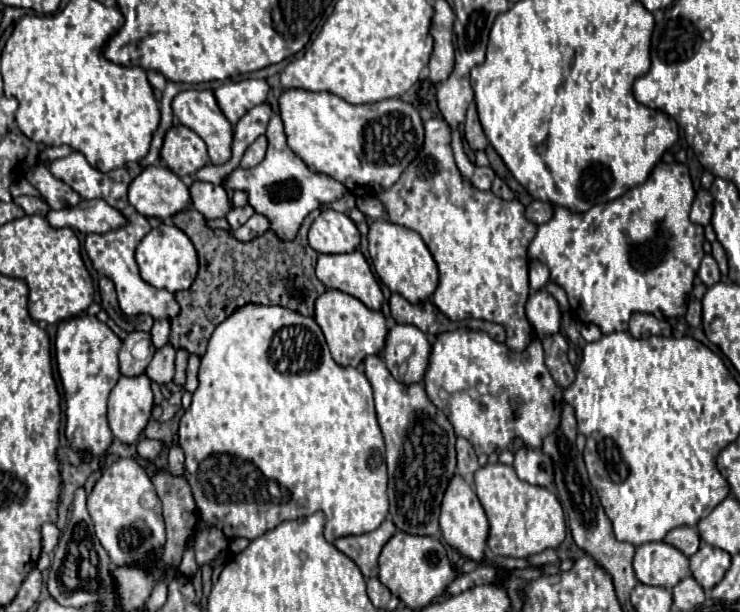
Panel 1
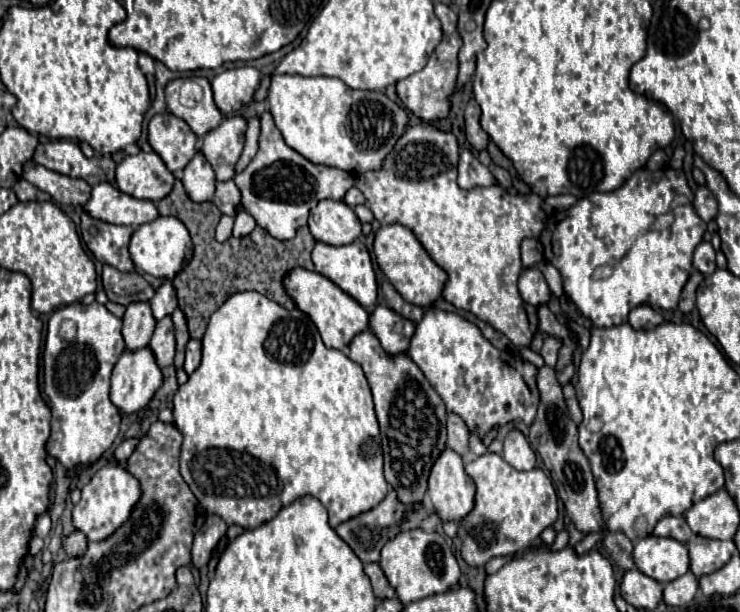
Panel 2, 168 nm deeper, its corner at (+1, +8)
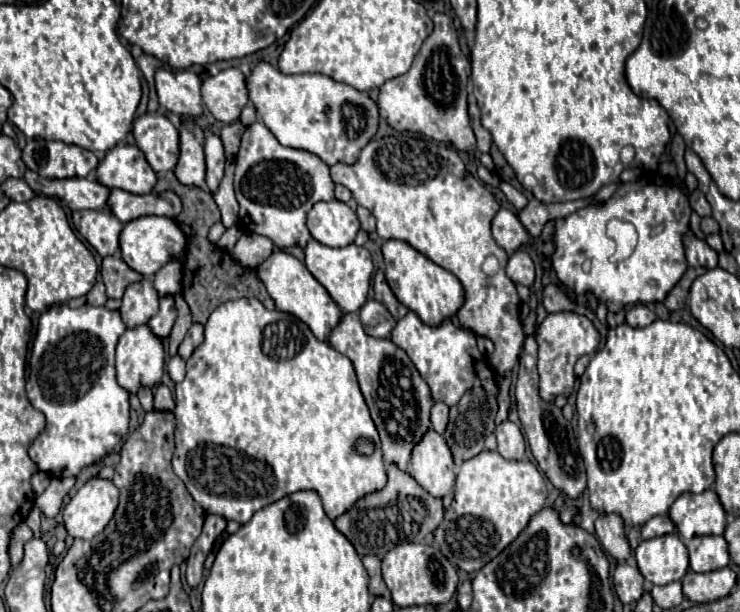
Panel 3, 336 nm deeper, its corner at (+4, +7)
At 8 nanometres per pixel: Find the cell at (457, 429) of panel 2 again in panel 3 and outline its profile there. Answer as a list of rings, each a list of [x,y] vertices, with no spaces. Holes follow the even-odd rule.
[[[434,403],[432,409],[430,409],[430,421],[432,421],[432,427],[434,427],[438,433],[444,433],[446,423],[448,423],[448,405],[444,405],[444,403]]]

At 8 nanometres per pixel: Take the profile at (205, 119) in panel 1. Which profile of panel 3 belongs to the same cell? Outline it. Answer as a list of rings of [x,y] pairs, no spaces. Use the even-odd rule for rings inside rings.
[[[160,67],[156,71],[156,93],[162,107],[176,115],[198,117],[202,113],[200,79],[192,71],[168,71]]]

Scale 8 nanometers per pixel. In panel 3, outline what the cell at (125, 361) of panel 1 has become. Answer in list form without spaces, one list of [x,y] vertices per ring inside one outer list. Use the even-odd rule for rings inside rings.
[[[142,277],[140,281],[128,285],[124,297],[120,315],[126,327],[136,327],[142,323],[148,323],[152,315],[156,315],[158,309],[158,293],[148,277]]]

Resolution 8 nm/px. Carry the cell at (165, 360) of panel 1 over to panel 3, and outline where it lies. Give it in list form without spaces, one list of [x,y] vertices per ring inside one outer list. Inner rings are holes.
[[[160,297],[160,309],[158,313],[148,321],[152,331],[158,337],[168,337],[172,325],[176,319],[176,307],[174,307],[174,297]]]

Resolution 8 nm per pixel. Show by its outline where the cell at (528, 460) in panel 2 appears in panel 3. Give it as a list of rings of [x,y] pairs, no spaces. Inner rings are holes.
[[[502,421],[500,425],[496,425],[496,439],[498,439],[498,453],[504,459],[524,459],[526,453],[526,443],[522,437],[522,431],[516,423],[512,421]]]

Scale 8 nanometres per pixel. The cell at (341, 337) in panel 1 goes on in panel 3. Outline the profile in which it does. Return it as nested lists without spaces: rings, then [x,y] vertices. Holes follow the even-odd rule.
[[[274,249],[272,255],[256,267],[256,273],[260,273],[260,281],[264,281],[264,287],[268,289],[268,295],[274,299],[278,311],[298,317],[312,329],[316,339],[326,341],[328,333],[338,325],[342,311],[332,301],[328,291],[312,277],[312,273],[306,269],[306,265],[300,259],[292,257],[290,253]]]

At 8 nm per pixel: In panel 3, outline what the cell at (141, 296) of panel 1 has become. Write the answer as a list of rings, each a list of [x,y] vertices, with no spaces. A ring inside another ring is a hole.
[[[82,209],[72,213],[72,223],[100,257],[114,255],[120,249],[118,239],[122,223],[112,213],[100,209]]]

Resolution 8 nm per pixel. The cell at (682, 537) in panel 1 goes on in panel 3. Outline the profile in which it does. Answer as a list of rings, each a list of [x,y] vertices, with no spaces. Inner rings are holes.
[[[660,515],[660,517],[652,517],[644,527],[642,527],[642,539],[652,539],[652,537],[660,537],[666,533],[674,533],[674,525],[670,521],[668,515]]]

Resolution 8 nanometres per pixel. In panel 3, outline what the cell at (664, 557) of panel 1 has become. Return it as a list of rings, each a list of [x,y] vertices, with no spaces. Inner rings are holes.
[[[676,533],[642,541],[634,557],[640,573],[652,585],[680,581],[688,571],[688,551]]]

